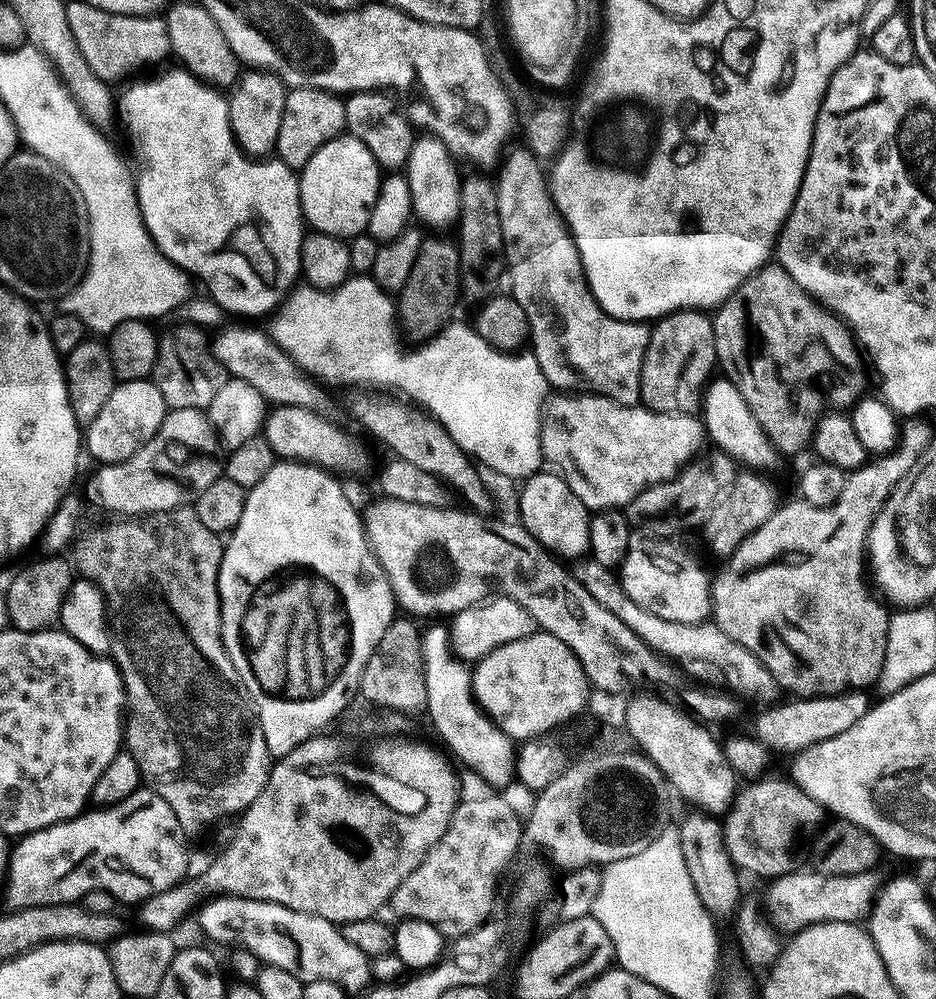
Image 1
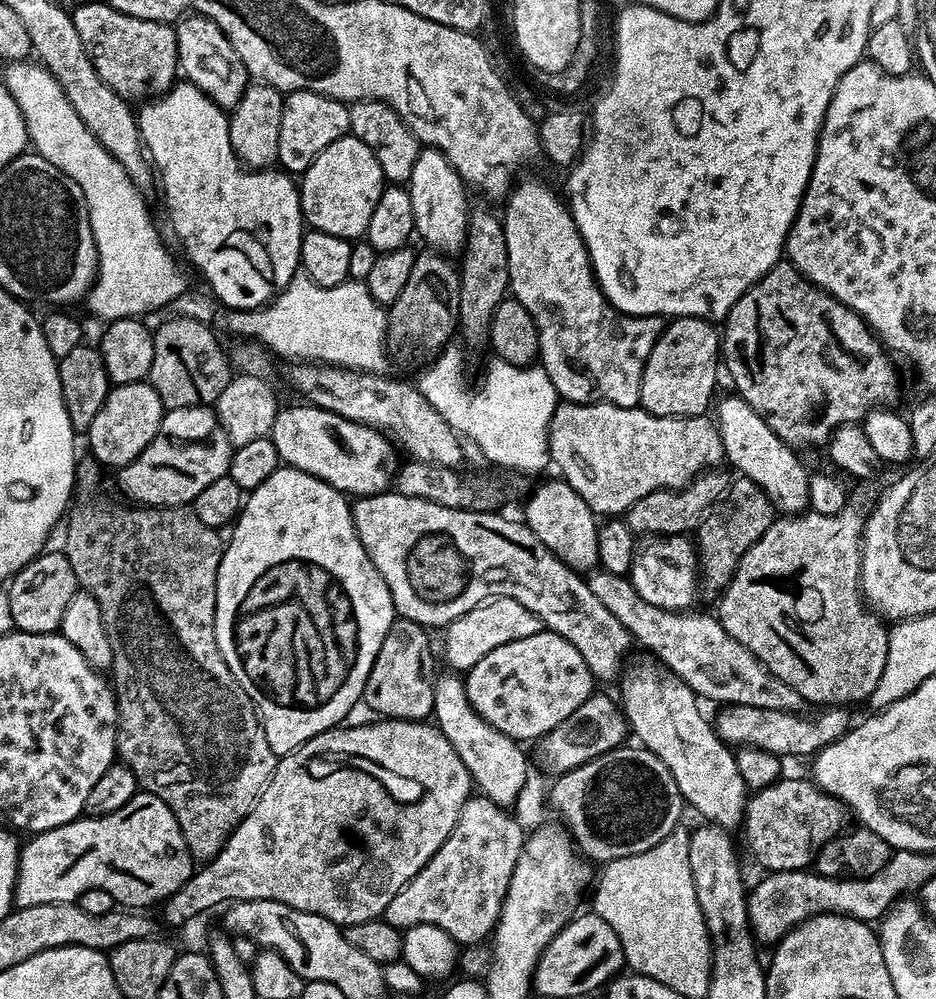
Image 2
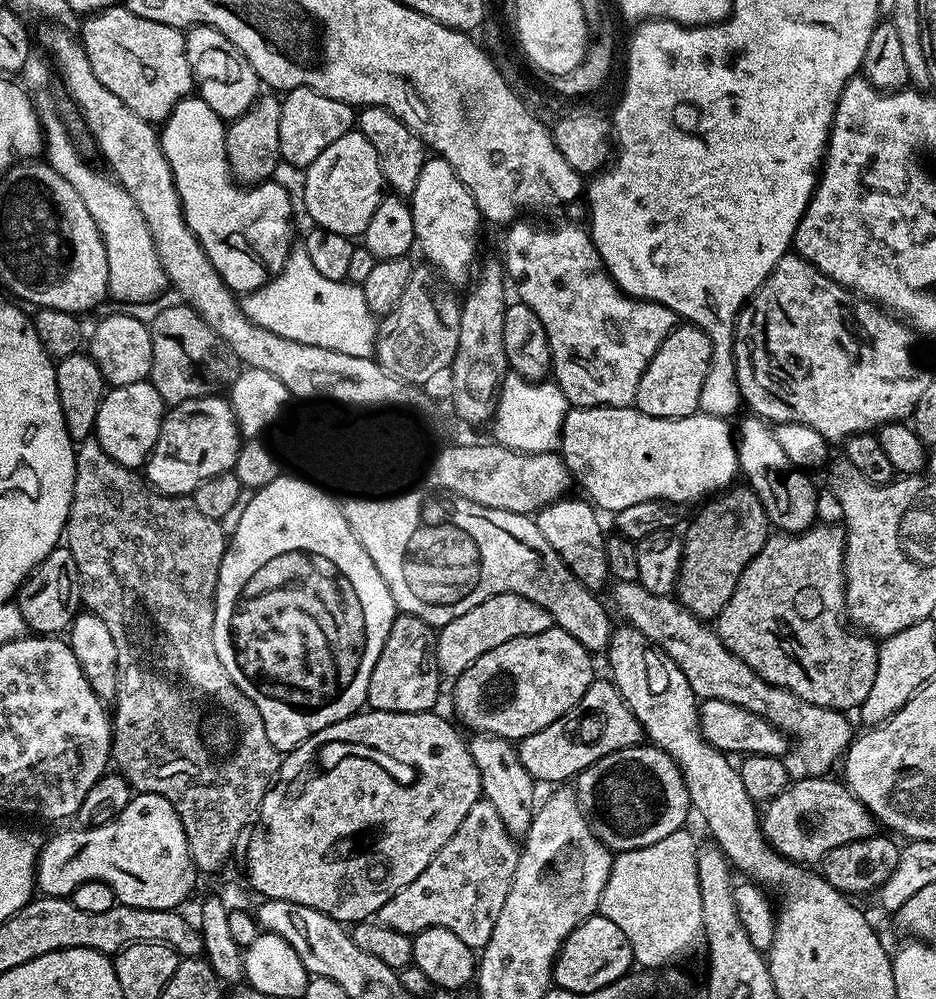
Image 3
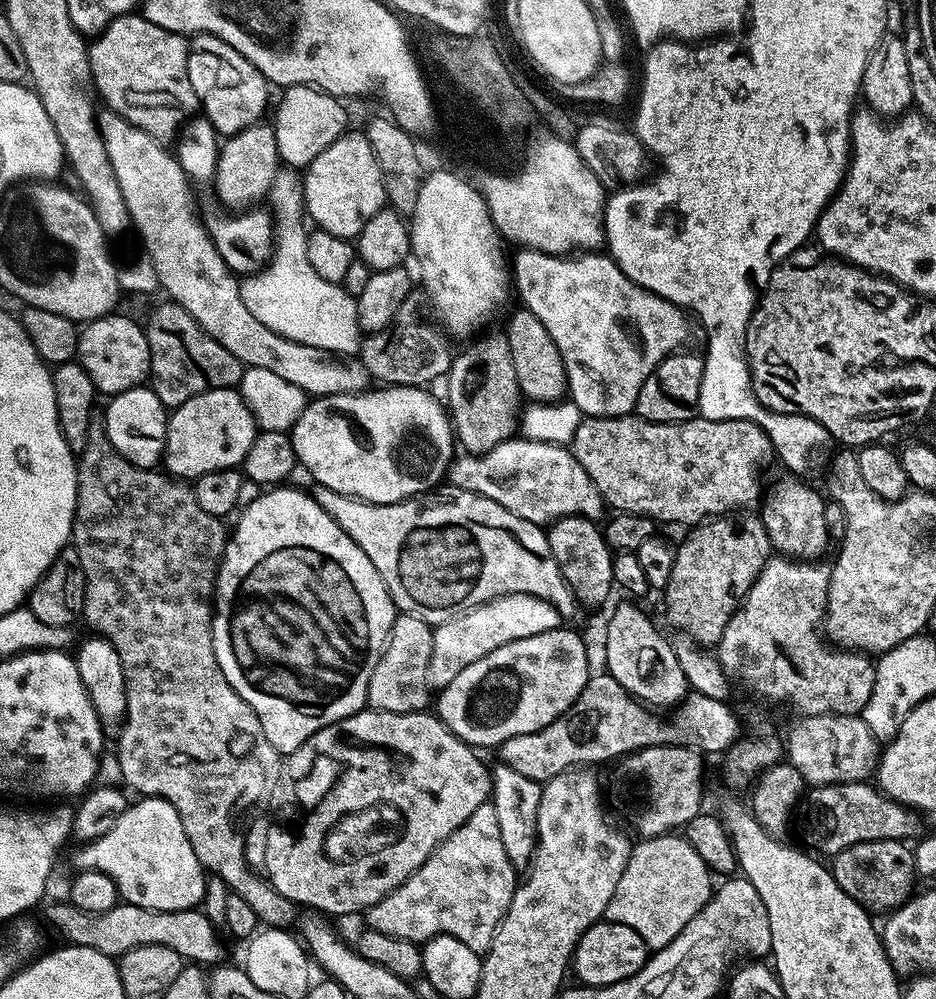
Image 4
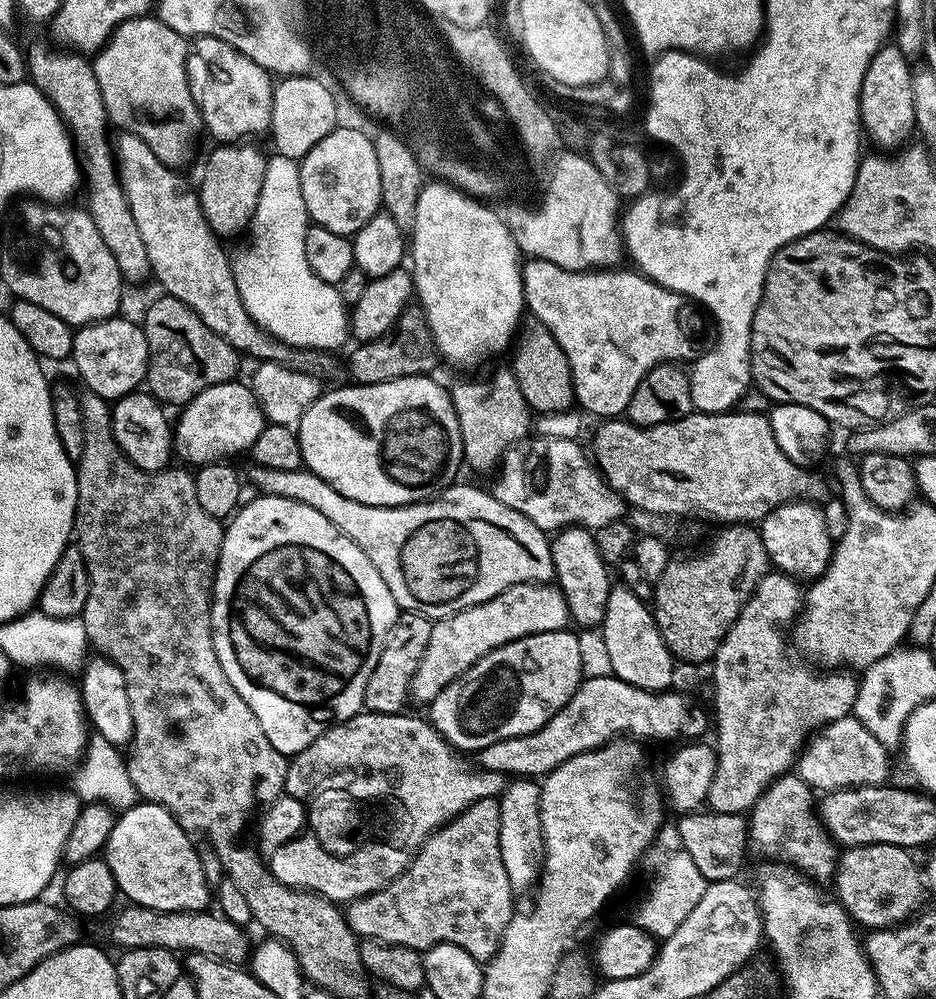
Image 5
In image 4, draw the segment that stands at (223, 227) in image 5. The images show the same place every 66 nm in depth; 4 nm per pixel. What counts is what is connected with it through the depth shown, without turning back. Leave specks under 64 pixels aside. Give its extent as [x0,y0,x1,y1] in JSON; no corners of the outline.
[210,122,281,210]

